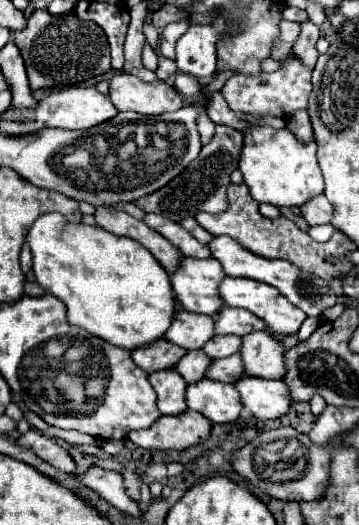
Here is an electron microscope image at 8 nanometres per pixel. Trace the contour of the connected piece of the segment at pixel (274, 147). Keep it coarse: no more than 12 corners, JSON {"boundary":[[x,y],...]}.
{"boundary":[[248,126],[238,170],[256,202],[324,192],[316,144]]}

